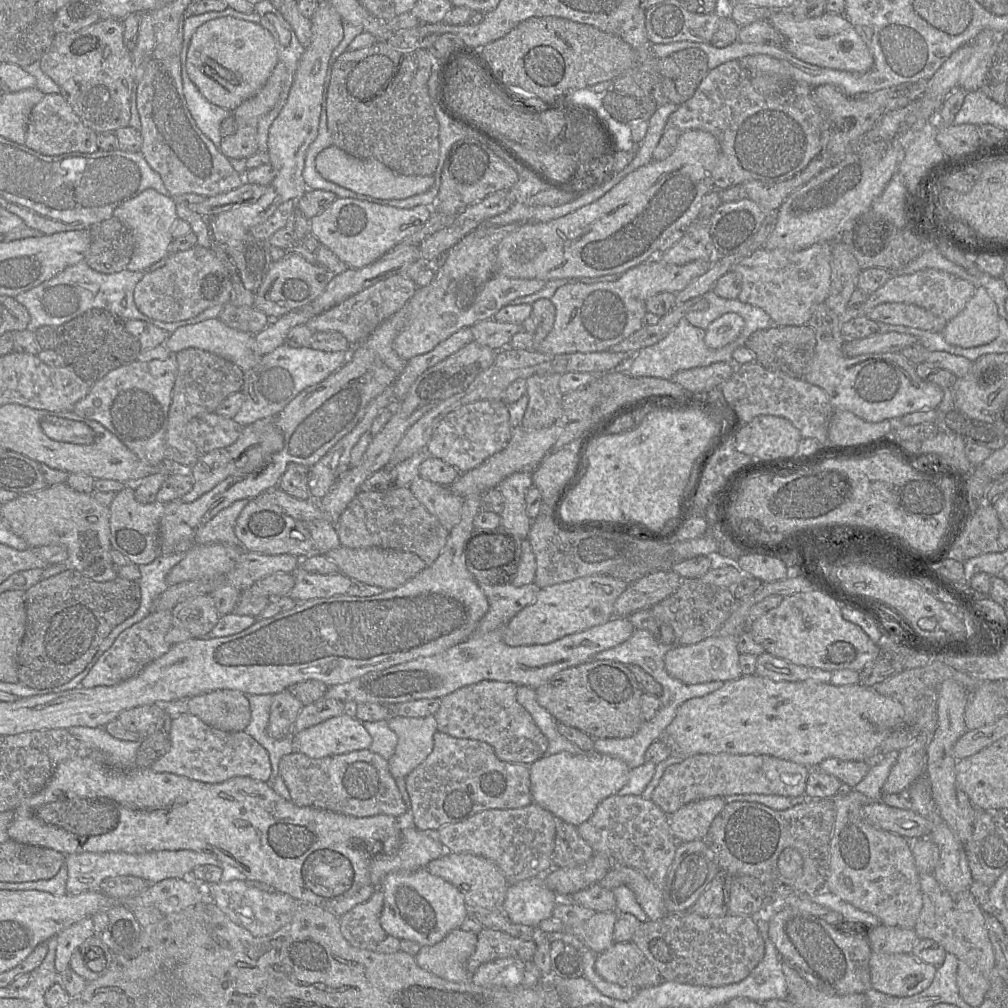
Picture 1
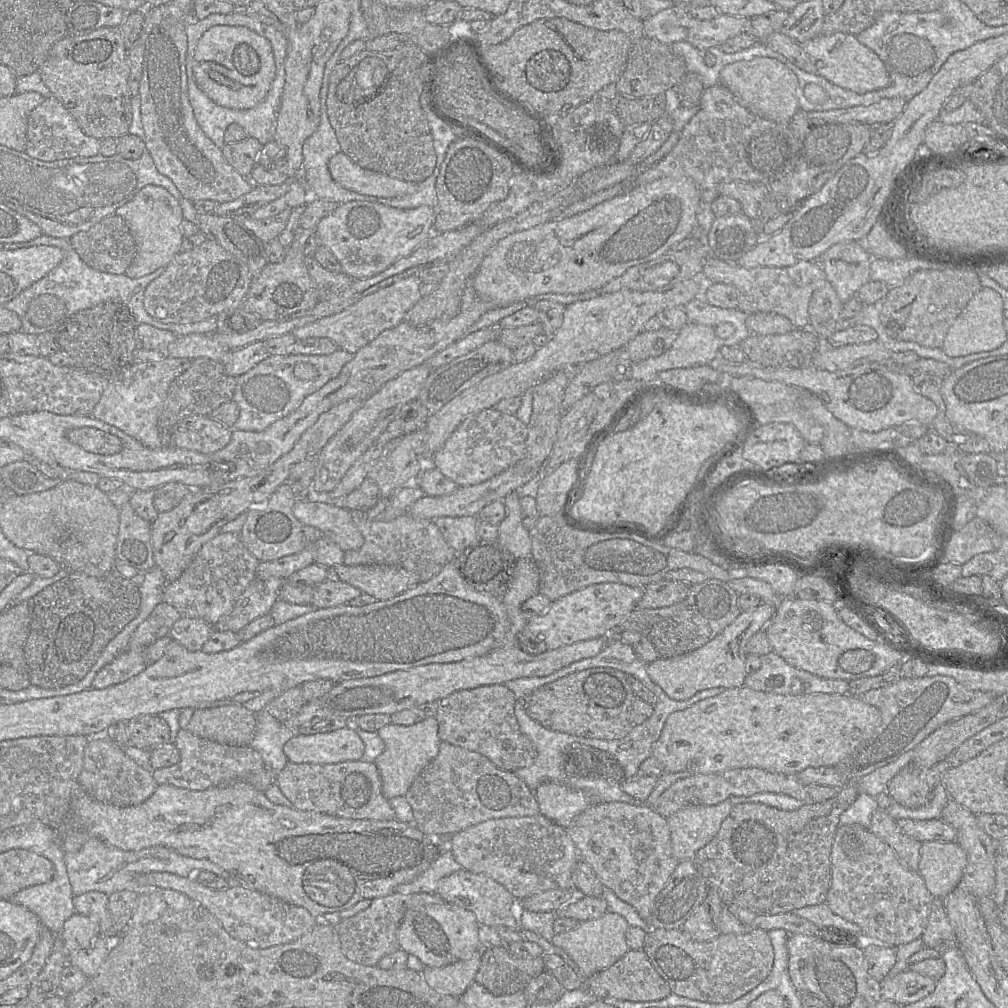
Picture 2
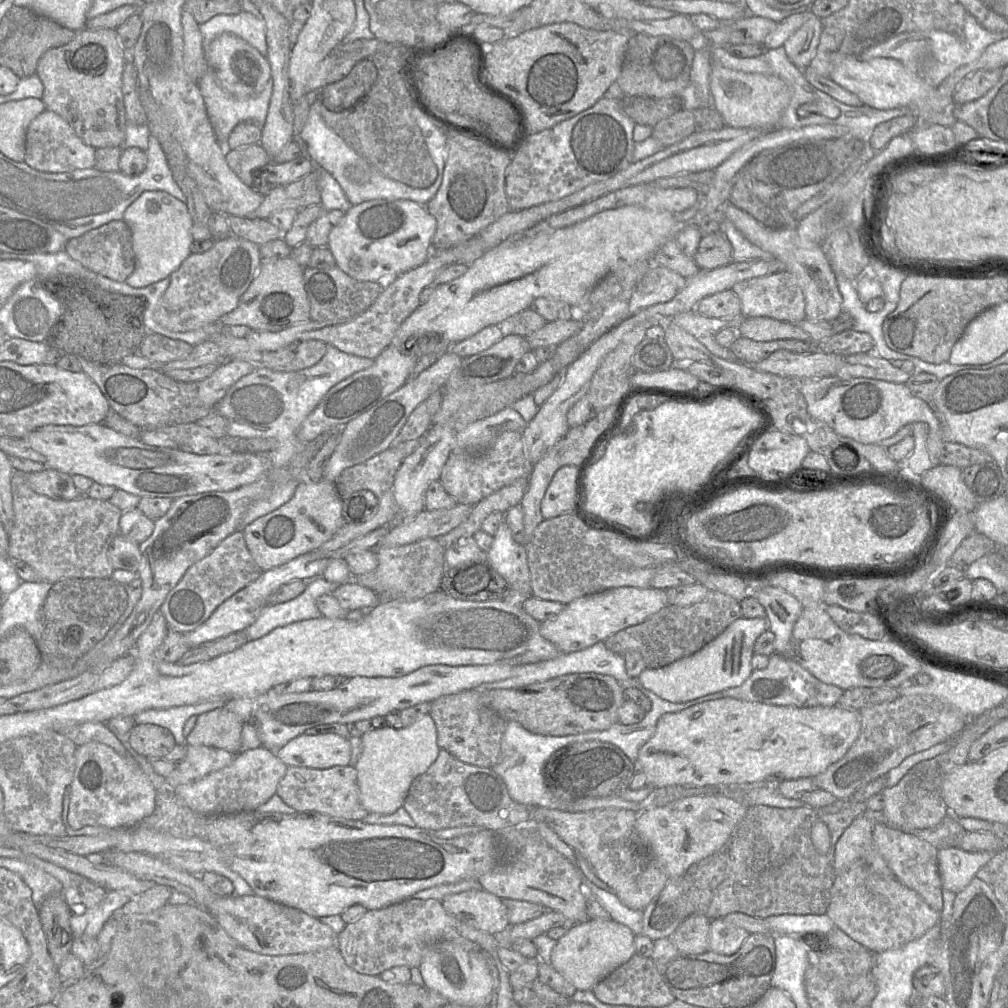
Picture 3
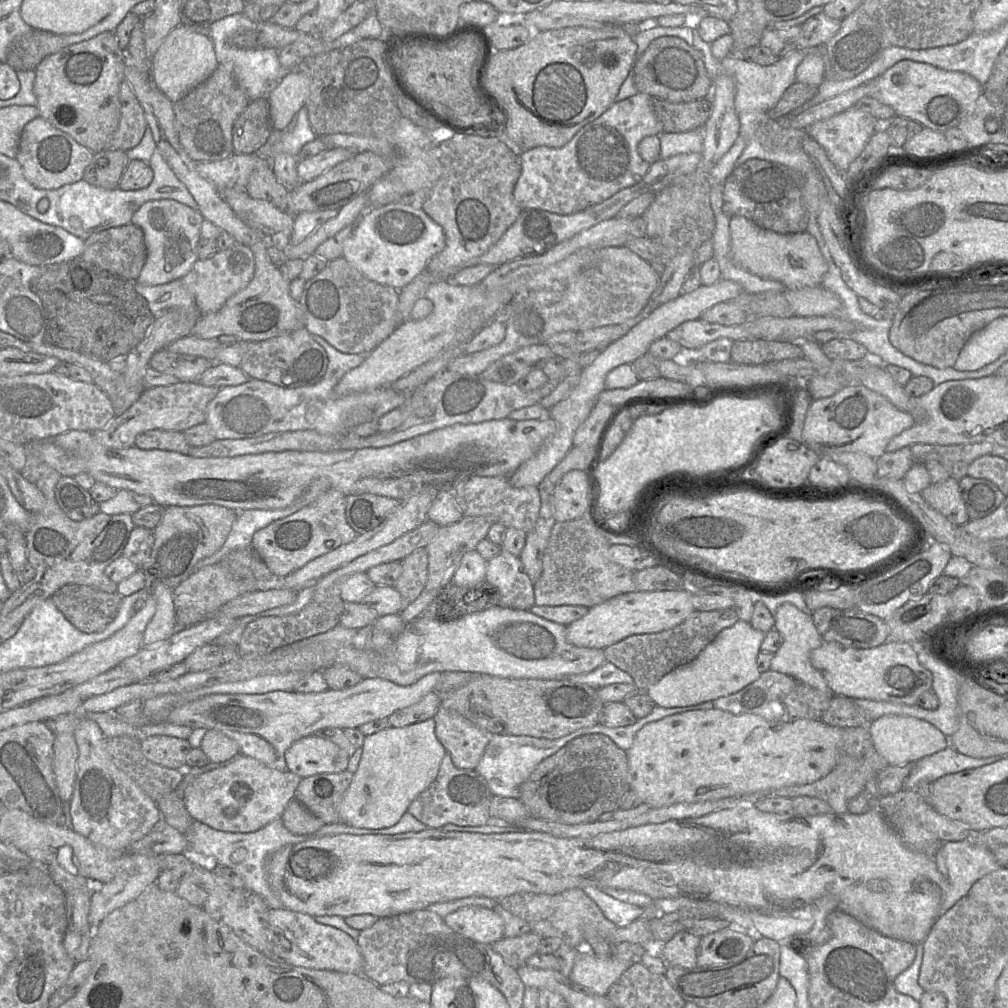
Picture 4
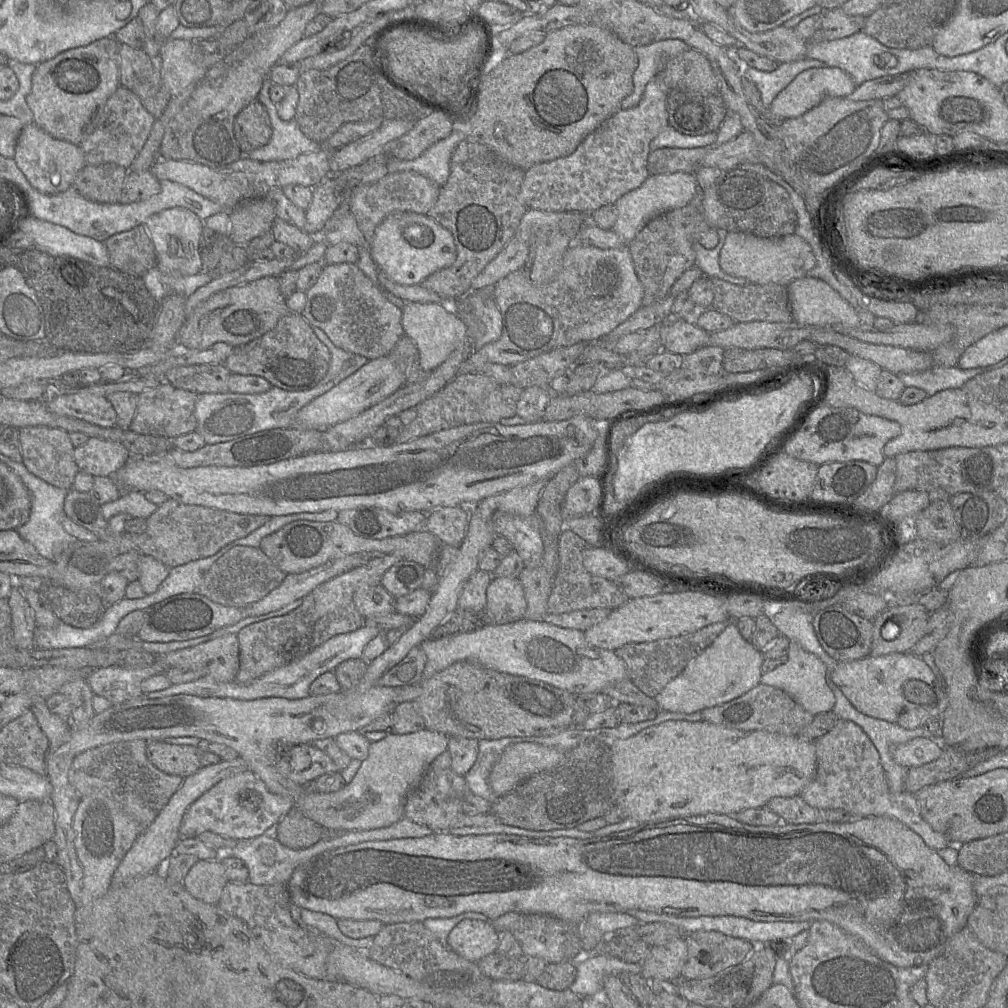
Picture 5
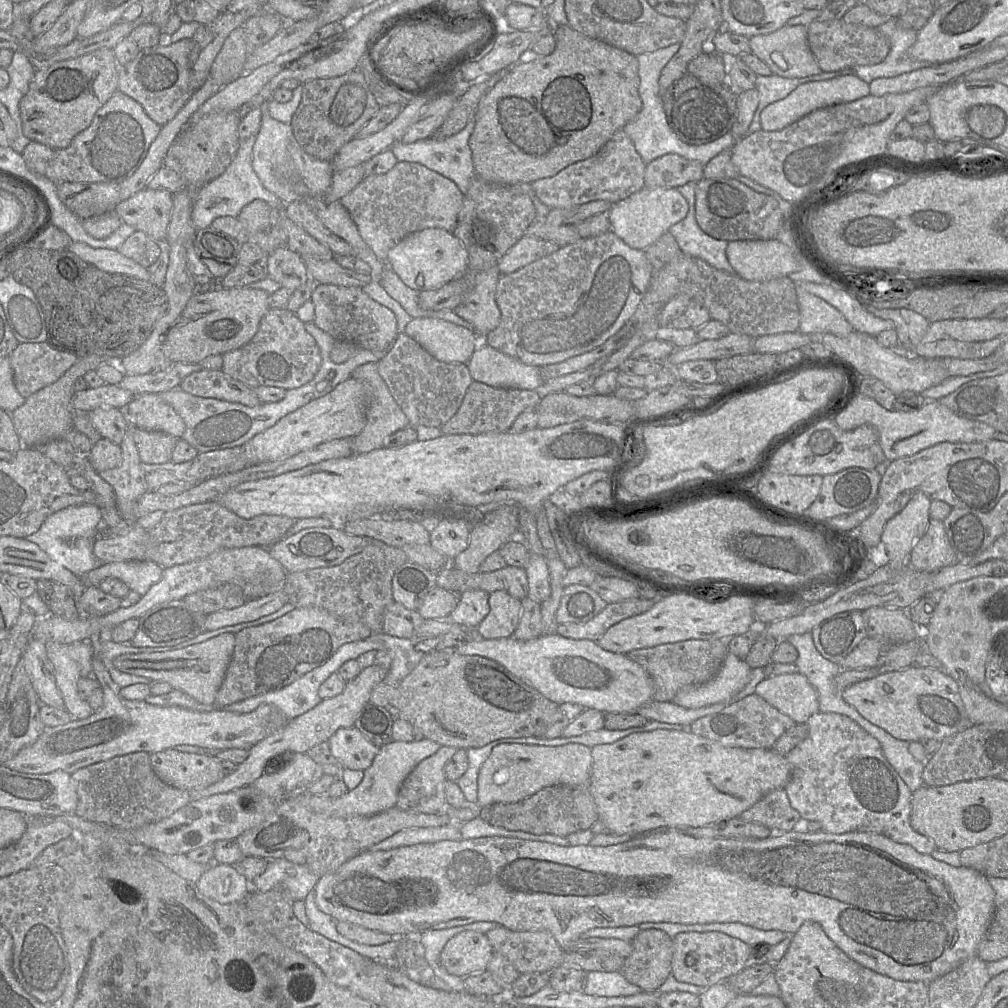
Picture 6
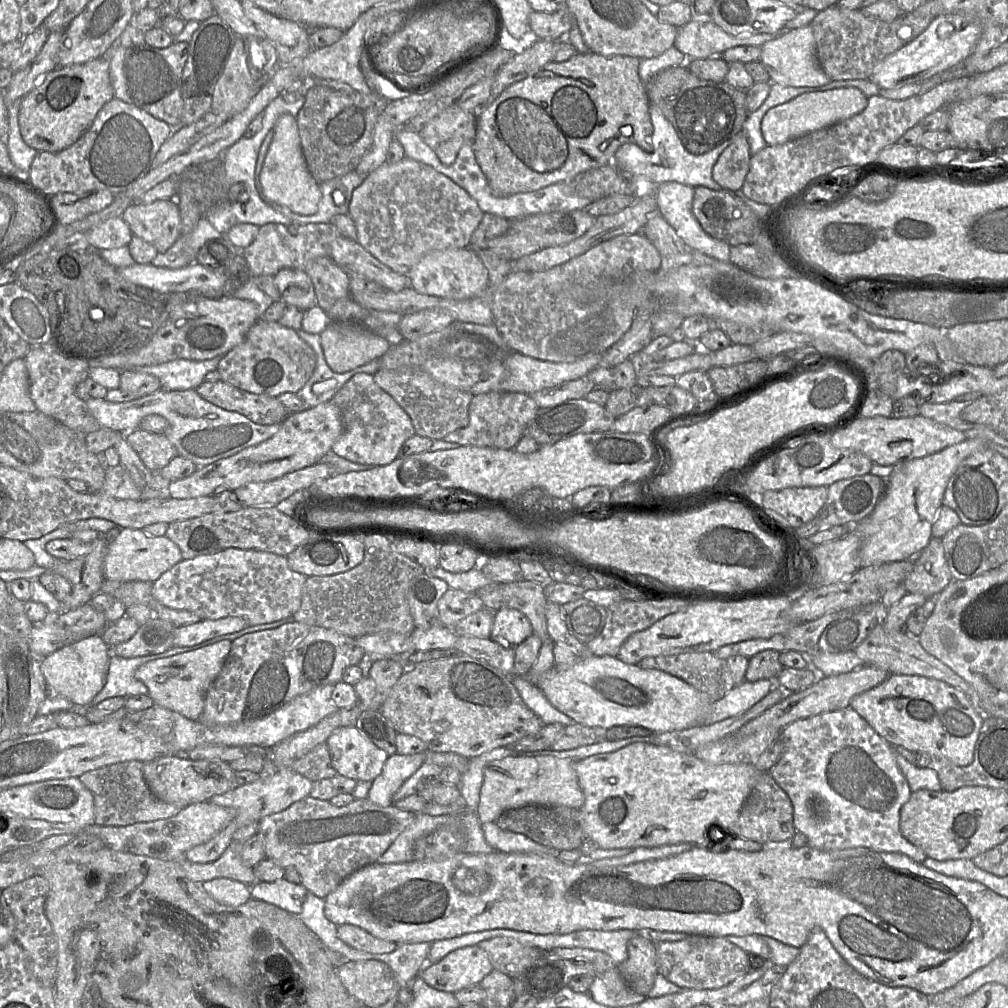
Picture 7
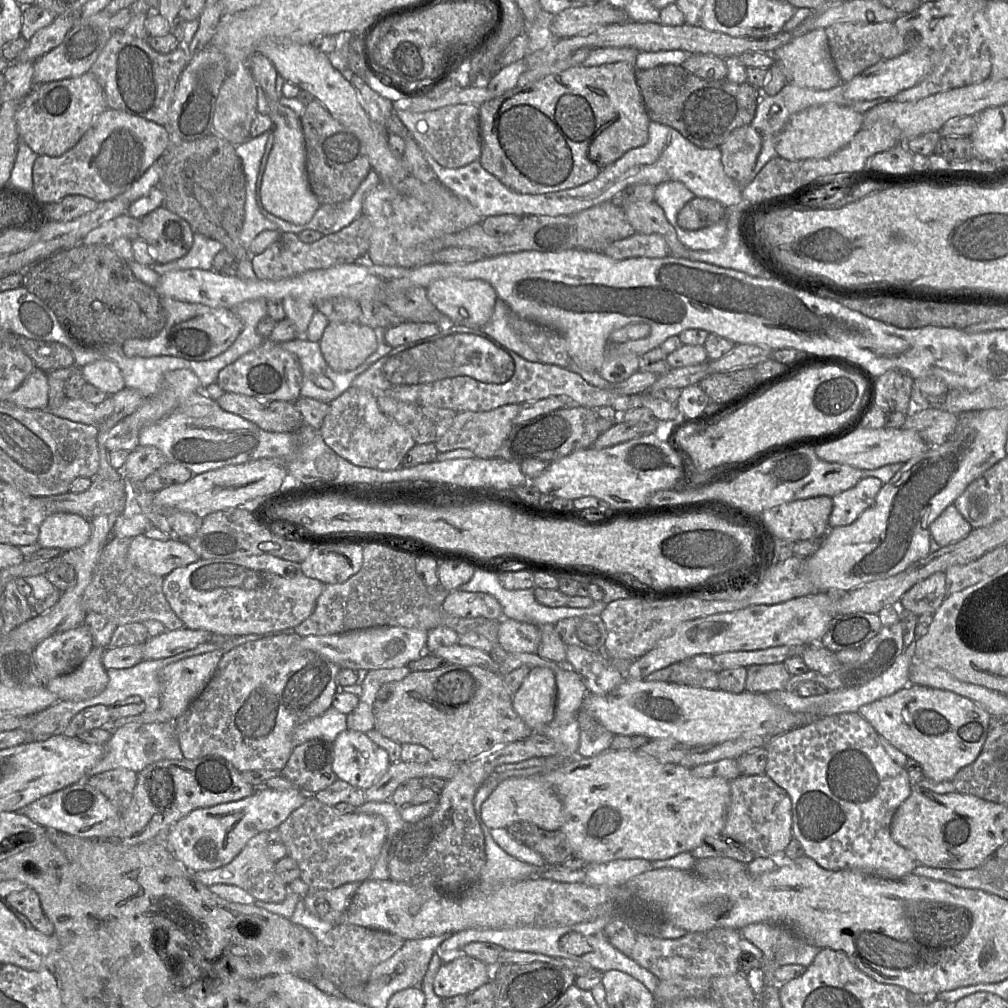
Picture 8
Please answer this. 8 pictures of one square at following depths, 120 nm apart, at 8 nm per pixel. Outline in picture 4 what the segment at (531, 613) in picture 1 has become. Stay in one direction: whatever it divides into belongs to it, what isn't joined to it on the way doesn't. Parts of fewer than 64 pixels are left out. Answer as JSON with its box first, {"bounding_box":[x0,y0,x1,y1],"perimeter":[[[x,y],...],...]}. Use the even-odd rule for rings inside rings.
{"bounding_box":[566,591,695,649],"perimeter":[[[634,591],[617,595],[589,608],[586,615],[566,626],[567,640],[577,647],[604,649],[631,635],[673,628],[695,610],[692,603],[693,591]]]}

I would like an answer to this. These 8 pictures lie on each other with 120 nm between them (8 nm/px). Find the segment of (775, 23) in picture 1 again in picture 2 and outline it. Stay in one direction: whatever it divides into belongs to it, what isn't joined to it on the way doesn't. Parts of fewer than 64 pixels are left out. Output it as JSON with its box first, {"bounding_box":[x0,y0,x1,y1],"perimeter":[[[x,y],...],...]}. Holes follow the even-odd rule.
{"bounding_box":[800,32,890,94],"perimeter":[[[836,32],[824,35],[821,33],[800,45],[815,64],[816,74],[839,87],[864,94],[889,85],[890,78],[882,60],[852,34]]]}

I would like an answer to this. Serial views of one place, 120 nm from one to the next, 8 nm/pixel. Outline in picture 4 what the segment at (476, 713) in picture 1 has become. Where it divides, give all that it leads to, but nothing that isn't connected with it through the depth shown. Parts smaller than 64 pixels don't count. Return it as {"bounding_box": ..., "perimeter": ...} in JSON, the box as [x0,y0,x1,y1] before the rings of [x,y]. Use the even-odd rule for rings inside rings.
{"bounding_box":[433,707,490,769],"perimeter":[[[439,707],[433,717],[435,735],[455,767],[475,769],[488,745],[490,734],[460,713]]]}

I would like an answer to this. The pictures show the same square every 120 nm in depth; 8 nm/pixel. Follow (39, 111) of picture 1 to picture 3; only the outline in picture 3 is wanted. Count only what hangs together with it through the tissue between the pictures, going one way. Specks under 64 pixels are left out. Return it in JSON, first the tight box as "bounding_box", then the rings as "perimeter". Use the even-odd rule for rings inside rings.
{"bounding_box":[24,109,95,172],"perimeter":[[[45,109],[27,127],[24,162],[40,172],[70,172],[77,169],[92,168],[95,150],[85,144],[63,118],[55,112]]]}

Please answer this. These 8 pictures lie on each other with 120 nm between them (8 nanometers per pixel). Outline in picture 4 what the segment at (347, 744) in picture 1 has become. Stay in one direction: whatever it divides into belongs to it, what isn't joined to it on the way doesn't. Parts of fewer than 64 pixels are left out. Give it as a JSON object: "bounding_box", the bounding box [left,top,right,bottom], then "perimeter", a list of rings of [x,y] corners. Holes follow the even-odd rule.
{"bounding_box":[284,735,349,778],"perimeter":[[[309,735],[294,742],[284,754],[287,770],[300,778],[345,771],[349,756],[333,742]]]}

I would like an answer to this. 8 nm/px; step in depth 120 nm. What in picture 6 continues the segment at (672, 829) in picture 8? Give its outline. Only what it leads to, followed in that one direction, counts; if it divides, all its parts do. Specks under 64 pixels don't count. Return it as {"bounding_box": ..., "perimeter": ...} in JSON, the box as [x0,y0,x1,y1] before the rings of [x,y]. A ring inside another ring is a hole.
{"bounding_box":[589,729,791,836],"perimeter":[[[655,729],[649,732],[633,733],[612,744],[601,744],[591,748],[592,767],[589,782],[589,790],[594,798],[599,811],[599,820],[607,827],[609,833],[616,835],[630,834],[632,836],[642,835],[651,831],[676,827],[703,827],[720,824],[731,818],[739,817],[743,812],[750,809],[768,793],[784,789],[791,777],[791,765],[786,756],[774,751],[772,748],[737,748],[726,747],[720,743],[698,736],[691,731]]]}

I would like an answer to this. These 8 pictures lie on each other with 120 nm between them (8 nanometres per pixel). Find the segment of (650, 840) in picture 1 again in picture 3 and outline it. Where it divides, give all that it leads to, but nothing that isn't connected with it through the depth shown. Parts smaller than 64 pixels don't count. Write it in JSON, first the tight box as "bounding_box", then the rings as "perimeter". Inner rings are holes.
{"bounding_box":[529,807,670,911],"perimeter":[[[541,807],[529,808],[530,820],[542,823],[552,829],[576,854],[590,864],[596,875],[611,888],[627,907],[643,911],[668,884],[670,879],[637,831],[638,814],[636,812],[620,808],[596,809],[587,812],[559,811]]]}

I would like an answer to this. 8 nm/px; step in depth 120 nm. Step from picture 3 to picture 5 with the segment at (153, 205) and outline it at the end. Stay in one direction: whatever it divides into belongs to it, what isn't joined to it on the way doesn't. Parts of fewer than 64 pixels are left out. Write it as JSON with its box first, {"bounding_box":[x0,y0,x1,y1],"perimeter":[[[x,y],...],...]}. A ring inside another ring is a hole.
{"bounding_box":[143,206,205,275],"perimeter":[[[181,206],[167,208],[148,217],[143,225],[154,243],[157,266],[161,271],[181,275],[195,275],[203,271],[200,239],[205,224],[193,211]]]}

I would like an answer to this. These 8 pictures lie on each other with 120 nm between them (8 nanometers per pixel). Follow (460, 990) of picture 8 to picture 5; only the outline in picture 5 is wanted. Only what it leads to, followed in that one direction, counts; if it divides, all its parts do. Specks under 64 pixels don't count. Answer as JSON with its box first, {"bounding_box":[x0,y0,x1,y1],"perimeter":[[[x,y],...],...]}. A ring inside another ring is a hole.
{"bounding_box":[447,919,499,962],"perimeter":[[[463,919],[449,933],[447,944],[461,957],[479,962],[496,952],[499,931],[493,927],[491,921]]]}

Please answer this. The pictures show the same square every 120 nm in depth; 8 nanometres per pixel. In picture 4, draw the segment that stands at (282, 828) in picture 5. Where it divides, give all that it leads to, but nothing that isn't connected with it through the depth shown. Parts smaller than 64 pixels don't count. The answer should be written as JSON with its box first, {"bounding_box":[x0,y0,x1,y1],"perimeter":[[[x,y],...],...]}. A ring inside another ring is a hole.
{"bounding_box":[280,799,325,836],"perimeter":[[[296,799],[288,803],[280,819],[290,833],[301,836],[313,836],[325,825]]]}

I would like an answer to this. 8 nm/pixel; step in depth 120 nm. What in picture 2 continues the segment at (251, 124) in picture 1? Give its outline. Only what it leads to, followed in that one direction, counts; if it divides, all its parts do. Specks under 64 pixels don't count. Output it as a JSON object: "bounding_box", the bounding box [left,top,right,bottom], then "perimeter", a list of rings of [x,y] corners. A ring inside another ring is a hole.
{"bounding_box":[221,136,262,177],"perimeter":[[[247,136],[243,140],[225,144],[221,148],[224,159],[242,176],[248,177],[257,164],[257,157],[262,145],[255,139]]]}

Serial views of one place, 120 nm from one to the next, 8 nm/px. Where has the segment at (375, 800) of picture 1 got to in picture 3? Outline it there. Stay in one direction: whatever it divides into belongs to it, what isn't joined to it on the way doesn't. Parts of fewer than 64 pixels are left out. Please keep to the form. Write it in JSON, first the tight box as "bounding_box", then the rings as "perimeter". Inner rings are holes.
{"bounding_box":[276,765,369,821],"perimeter":[[[349,765],[323,770],[288,767],[286,774],[277,785],[276,794],[296,813],[322,814],[360,821],[369,814],[360,802],[356,768]]]}

